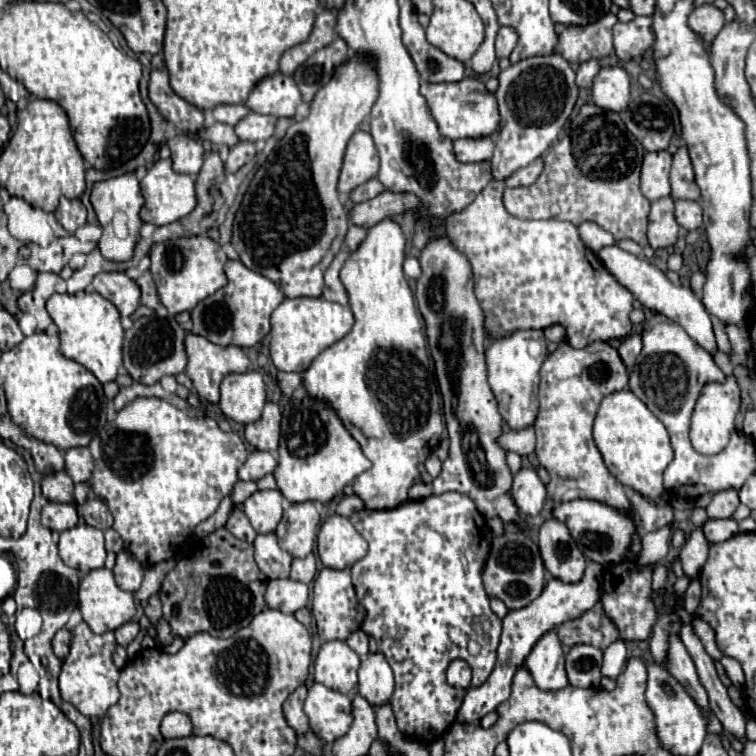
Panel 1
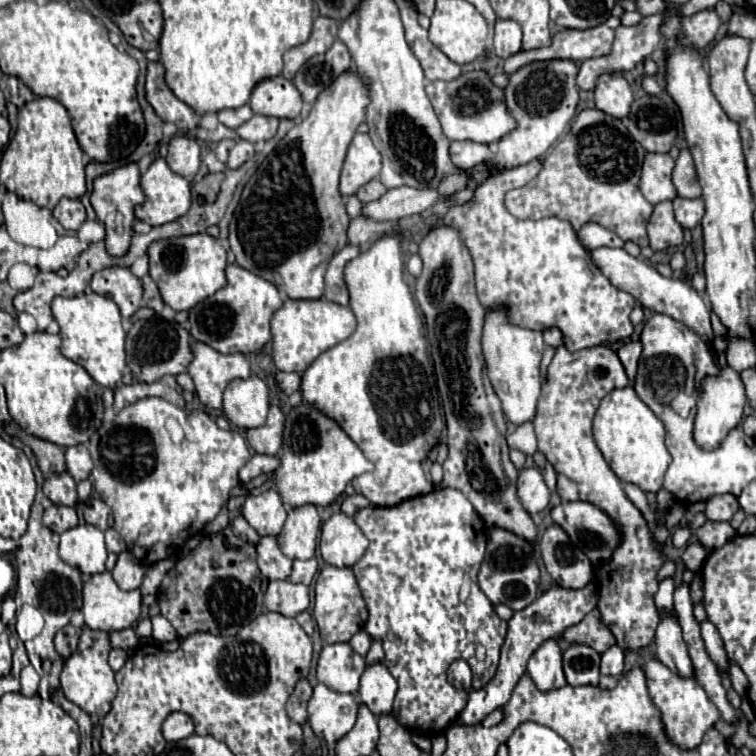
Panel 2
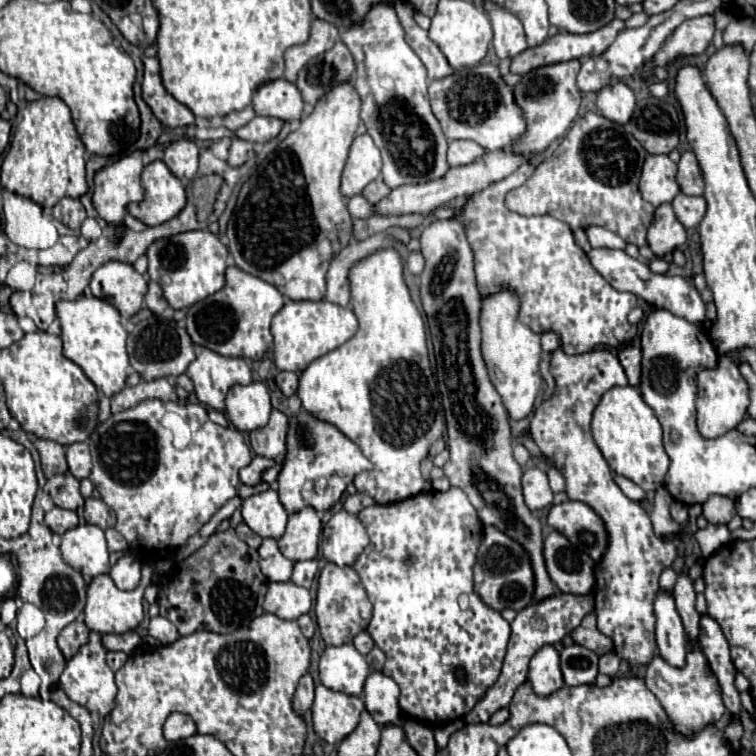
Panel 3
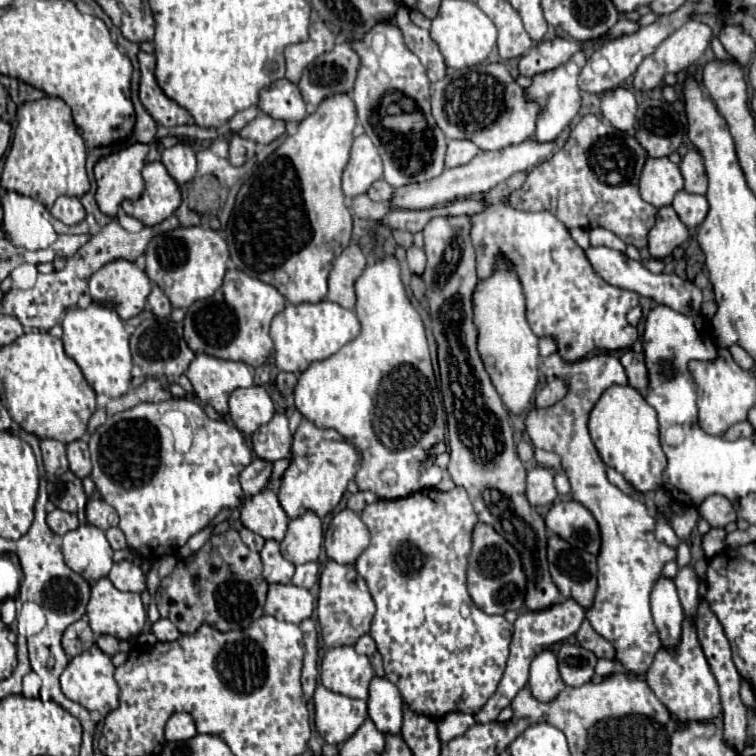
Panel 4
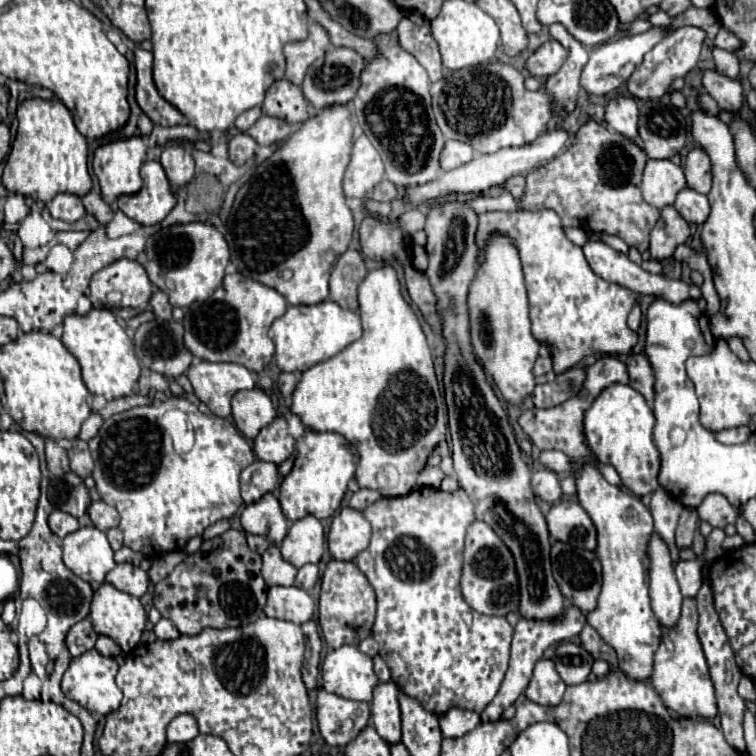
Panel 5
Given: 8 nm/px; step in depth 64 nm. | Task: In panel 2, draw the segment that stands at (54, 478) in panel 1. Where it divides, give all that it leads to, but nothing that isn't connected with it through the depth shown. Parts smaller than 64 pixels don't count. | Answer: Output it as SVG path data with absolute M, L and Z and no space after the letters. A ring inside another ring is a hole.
M68 472L54 474L54 476L46 478L42 490L44 490L44 494L46 494L54 504L76 506L76 502L78 502L76 482L74 482L74 478L72 478Z

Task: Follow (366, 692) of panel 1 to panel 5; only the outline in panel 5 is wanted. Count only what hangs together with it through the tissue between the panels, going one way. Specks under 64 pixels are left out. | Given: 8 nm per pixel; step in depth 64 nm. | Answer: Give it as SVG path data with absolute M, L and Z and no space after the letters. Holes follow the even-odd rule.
M380 682L374 688L374 698L370 702L370 720L374 722L376 732L388 742L400 742L400 704L398 704L398 686L394 682Z

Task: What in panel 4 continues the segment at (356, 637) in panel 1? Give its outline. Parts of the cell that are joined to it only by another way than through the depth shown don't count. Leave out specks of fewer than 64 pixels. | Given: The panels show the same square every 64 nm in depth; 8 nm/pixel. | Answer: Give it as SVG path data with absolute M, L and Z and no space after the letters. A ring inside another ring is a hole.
M368 634L360 636L360 640L354 644L354 648L356 648L358 654L366 654L366 656L372 656L376 652L376 644Z

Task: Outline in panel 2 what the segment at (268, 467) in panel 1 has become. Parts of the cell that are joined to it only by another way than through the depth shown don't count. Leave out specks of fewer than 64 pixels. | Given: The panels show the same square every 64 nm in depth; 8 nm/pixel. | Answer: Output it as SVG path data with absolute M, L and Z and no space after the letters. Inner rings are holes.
M254 454L242 468L240 468L240 480L242 482L250 482L252 478L260 476L260 474L268 474L274 472L278 468L280 460L276 456L262 456L262 454Z

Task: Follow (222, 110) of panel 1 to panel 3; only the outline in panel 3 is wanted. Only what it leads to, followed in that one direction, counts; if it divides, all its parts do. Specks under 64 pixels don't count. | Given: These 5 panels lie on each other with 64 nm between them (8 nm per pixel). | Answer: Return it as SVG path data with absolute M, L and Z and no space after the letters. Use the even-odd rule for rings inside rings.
M246 106L244 110L238 110L238 112L230 112L222 118L222 124L228 128L228 130L238 130L240 126L248 124L252 118L254 118L254 108L252 106Z

